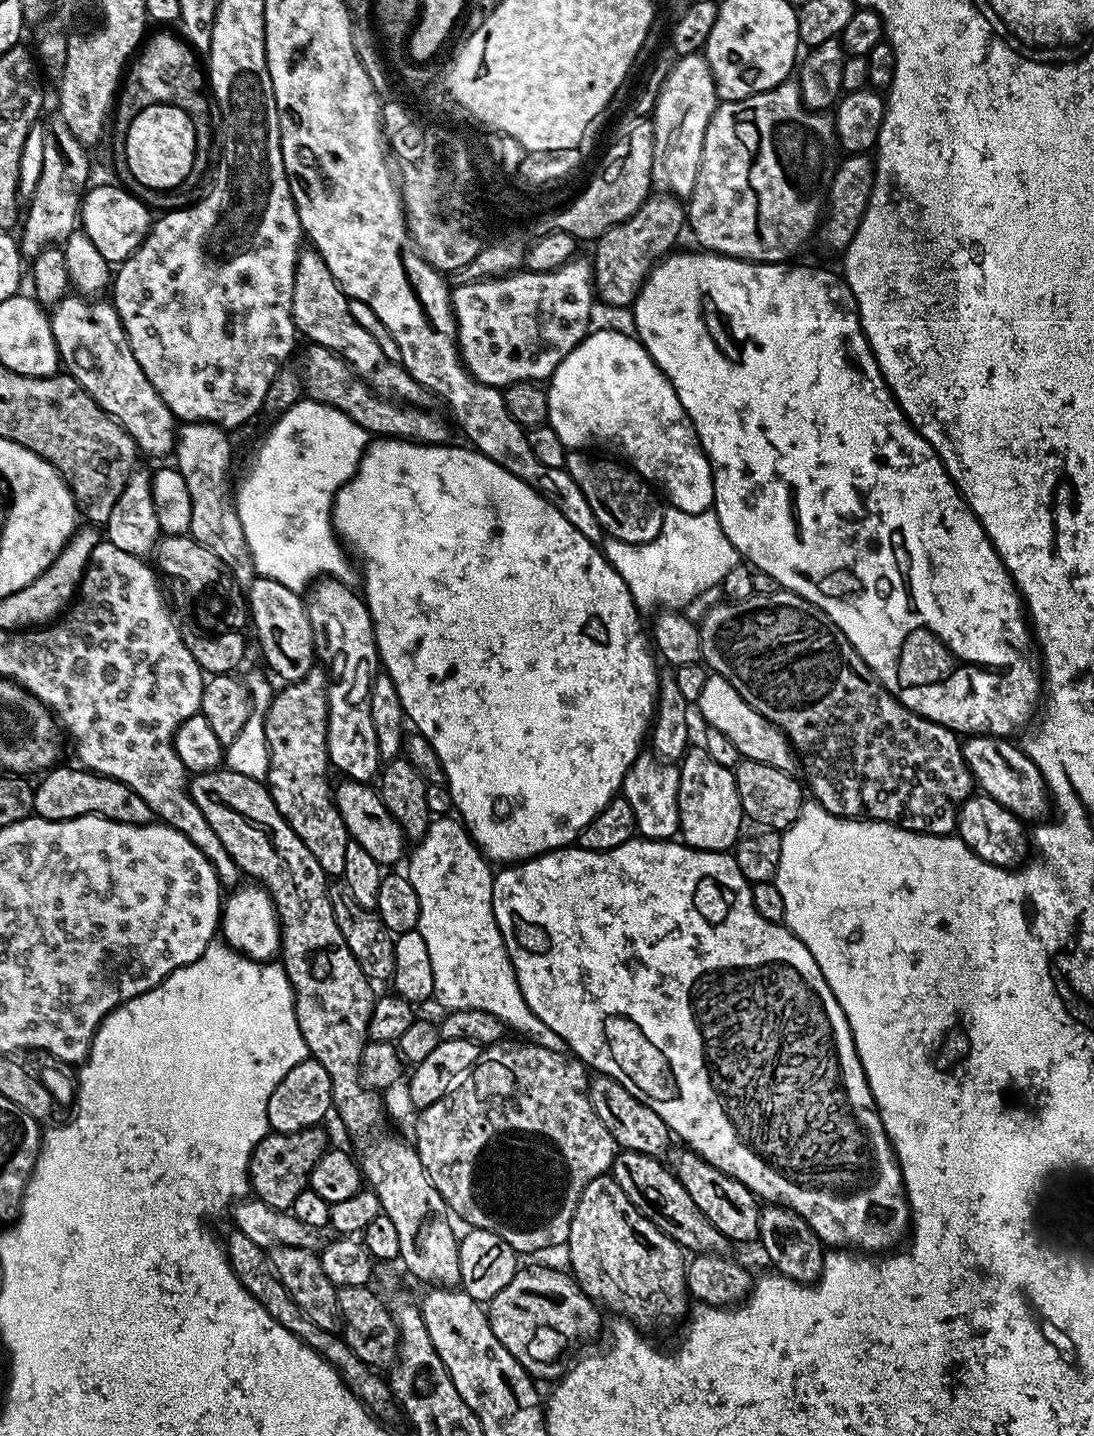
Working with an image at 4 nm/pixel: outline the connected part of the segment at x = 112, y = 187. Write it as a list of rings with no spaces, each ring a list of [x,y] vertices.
[[[95,184],[84,193],[78,224],[86,238],[98,246],[98,254],[102,254],[109,265],[119,266],[126,258],[130,258],[130,254],[134,254],[134,250],[138,250],[138,246],[142,246],[154,223],[154,216],[151,216],[153,213],[149,205],[142,203],[135,191],[127,192],[116,184]]]

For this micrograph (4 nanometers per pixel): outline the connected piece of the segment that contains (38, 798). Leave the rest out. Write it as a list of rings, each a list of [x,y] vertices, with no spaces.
[[[53,766],[39,777],[40,785],[34,788],[33,813],[43,820],[69,820],[83,816],[105,816],[107,820],[123,824],[151,824],[154,817],[150,806],[122,782],[109,776],[99,776],[87,768]]]

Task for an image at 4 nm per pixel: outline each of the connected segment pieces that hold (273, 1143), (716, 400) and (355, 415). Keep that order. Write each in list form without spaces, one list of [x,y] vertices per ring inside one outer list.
[[[317,1126],[298,1130],[294,1134],[282,1134],[269,1131],[268,1135],[254,1146],[254,1154],[250,1158],[248,1167],[248,1183],[253,1197],[266,1206],[291,1210],[294,1198],[302,1194],[308,1187],[308,1179],[315,1164],[330,1148],[328,1136],[323,1127]]]
[[[676,250],[665,256],[652,269],[650,275],[644,279],[644,284],[640,287],[640,293],[636,295],[636,301],[631,304],[630,313],[632,312],[632,320],[636,323],[635,335],[650,354],[652,361],[660,367],[662,374],[674,386],[674,390],[678,394],[678,402],[682,402],[682,406],[694,426],[696,436],[700,439],[700,448],[705,456],[708,457],[712,467],[712,481],[714,482],[714,494],[716,495],[714,511],[722,530],[726,534],[726,538],[730,538],[732,545],[739,550],[741,557],[750,561],[753,569],[759,570],[761,568],[776,583],[773,585],[779,586],[783,591],[793,592],[802,598],[806,598],[806,602],[810,602],[824,611],[838,626],[838,630],[842,630],[842,634],[846,634],[850,646],[854,646],[854,650],[858,650],[858,654],[866,662],[866,666],[870,666],[872,673],[880,679],[882,686],[886,686],[886,690],[890,694],[894,694],[894,698],[898,698],[898,702],[902,702],[902,706],[914,710],[914,714],[918,714],[930,722],[938,722],[942,726],[946,726],[950,731],[957,734],[1011,737],[1013,735],[1011,733],[1012,728],[1018,727],[1019,724],[1025,723],[1024,725],[1027,725],[1033,719],[1034,713],[1042,700],[1042,672],[1037,661],[1036,664],[1032,661],[1034,633],[1026,615],[1024,601],[1020,599],[1020,592],[1016,588],[1015,582],[1012,581],[1011,574],[1006,570],[1002,558],[997,554],[994,545],[992,545],[992,539],[984,533],[982,522],[978,522],[978,518],[970,510],[967,502],[964,501],[964,495],[956,489],[956,484],[948,477],[948,472],[944,469],[944,464],[941,462],[939,454],[933,450],[930,442],[926,442],[926,438],[922,438],[920,433],[912,427],[911,422],[904,417],[903,410],[897,404],[895,398],[892,397],[892,391],[888,389],[888,383],[884,381],[882,374],[878,370],[878,362],[874,358],[872,348],[868,345],[868,339],[865,338],[864,331],[860,329],[860,315],[856,309],[856,299],[848,288],[846,281],[837,273],[835,276],[834,273],[827,272],[824,268],[807,268],[804,264],[796,264],[797,262],[758,264],[751,260],[736,260],[732,256],[719,256],[717,252],[703,250],[695,250],[696,252],[680,251]]]
[[[317,344],[309,345],[308,348],[304,356],[302,375],[305,395],[309,399],[342,410],[372,436],[389,439],[412,439],[419,444],[444,444],[449,441],[450,432],[447,424],[436,415],[430,414],[429,409],[396,403],[377,396],[364,383],[364,380],[352,371],[348,363],[340,356],[335,355],[329,348],[320,347]]]

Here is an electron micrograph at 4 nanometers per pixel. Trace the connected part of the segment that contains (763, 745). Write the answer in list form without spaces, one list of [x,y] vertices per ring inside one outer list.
[[[709,674],[698,707],[700,707],[701,718],[706,722],[705,725],[714,730],[722,730],[722,734],[726,734],[726,738],[730,738],[730,742],[738,746],[743,759],[766,762],[766,766],[778,766],[778,770],[783,772],[797,771],[798,757],[792,751],[787,736],[784,736],[782,730],[775,728],[766,718],[762,718],[762,714],[755,712],[746,702],[746,698],[742,698],[742,694],[738,694],[738,690],[734,690],[734,686],[726,682],[726,678]]]

